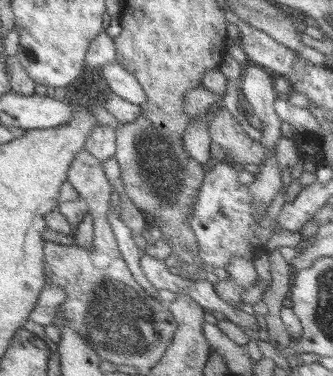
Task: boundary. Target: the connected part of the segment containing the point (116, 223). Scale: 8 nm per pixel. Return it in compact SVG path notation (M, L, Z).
M111 207L109 208L109 213L107 213L107 218L109 218L109 226L111 226L111 232L113 233L118 253L123 259L127 271L131 273L133 281L135 281L139 287L143 288L143 291L145 291L147 295L151 296L154 300L159 300L155 288L145 280L145 277L141 274L141 270L139 270L139 255L141 255L141 253L139 253L137 245L133 242L133 237L131 237L129 229L125 227L124 223Z

